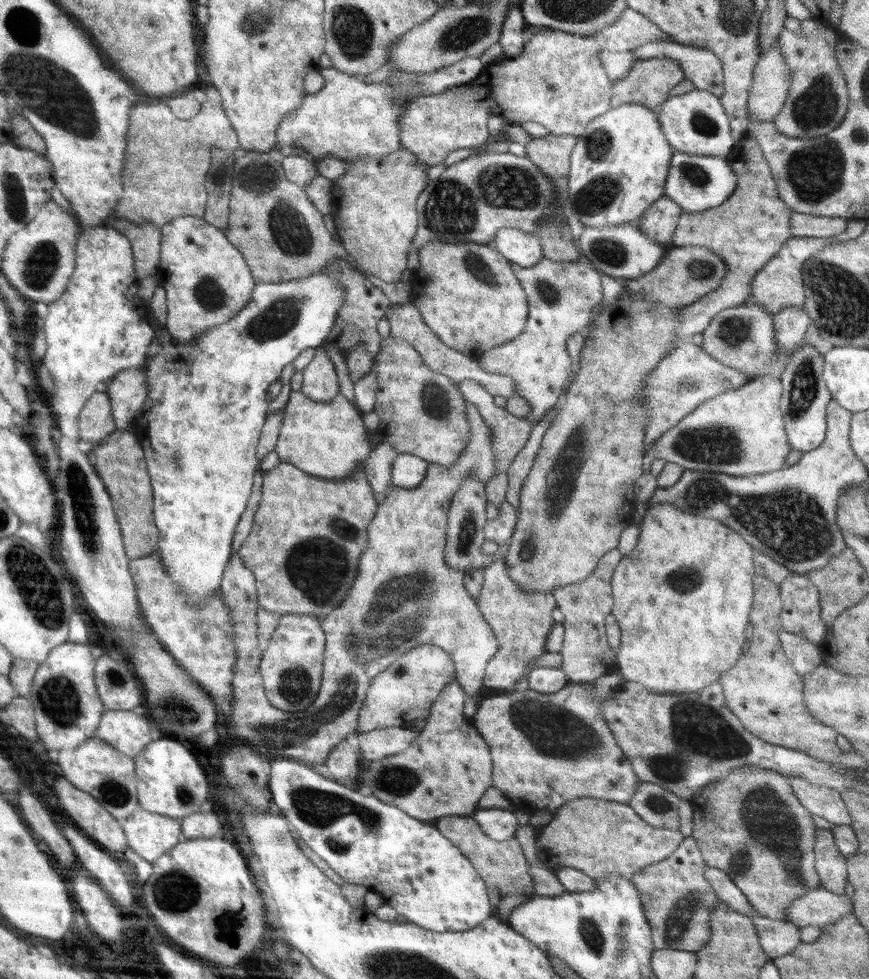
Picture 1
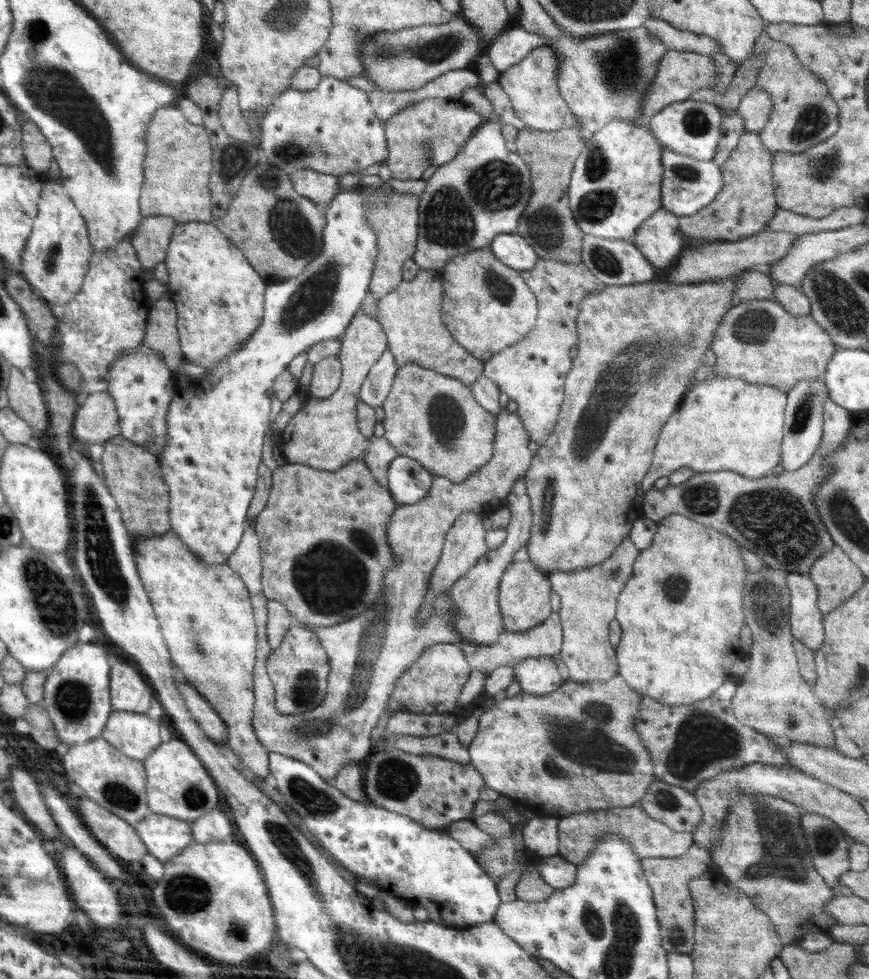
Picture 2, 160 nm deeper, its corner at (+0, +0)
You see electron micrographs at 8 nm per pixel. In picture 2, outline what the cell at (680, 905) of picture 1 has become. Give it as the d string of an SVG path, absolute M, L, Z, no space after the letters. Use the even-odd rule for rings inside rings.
M693 842L692 846L688 848L688 852L682 856L672 859L645 858L641 860L641 865L653 892L657 919L660 925L661 945L667 952L676 951L689 955L695 943L695 912L687 884L689 880L702 876L712 866L709 851Z

